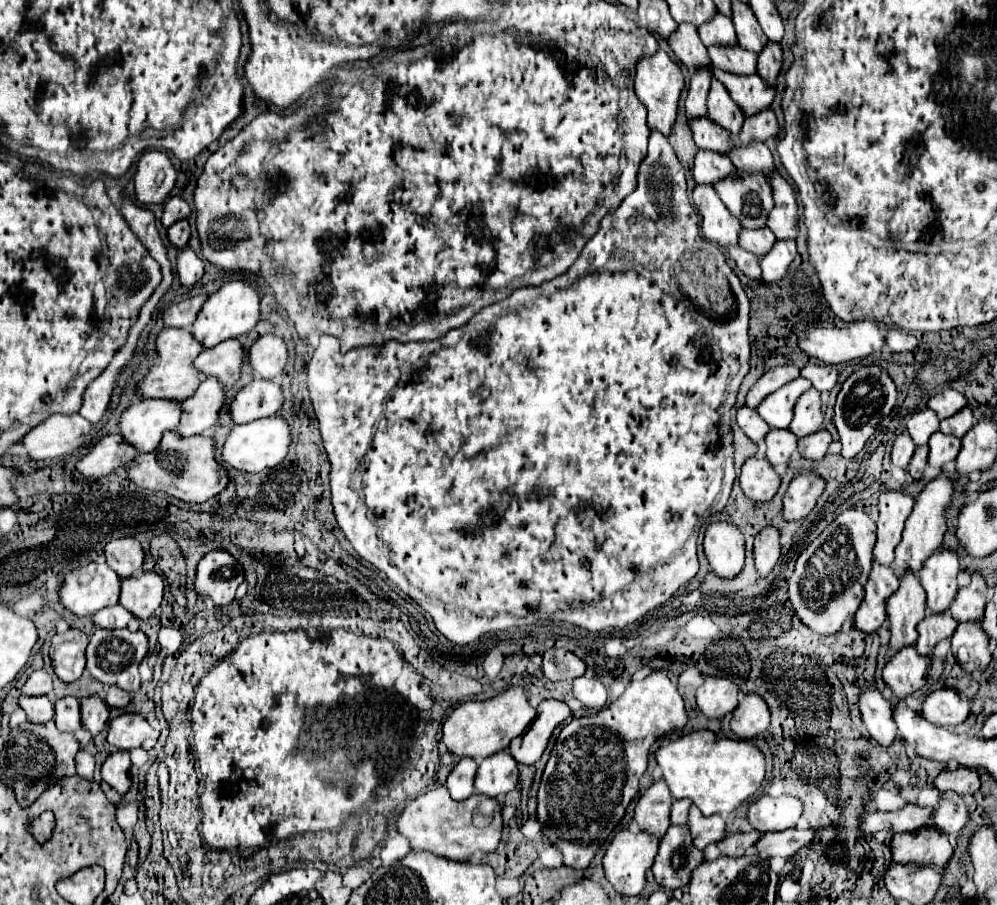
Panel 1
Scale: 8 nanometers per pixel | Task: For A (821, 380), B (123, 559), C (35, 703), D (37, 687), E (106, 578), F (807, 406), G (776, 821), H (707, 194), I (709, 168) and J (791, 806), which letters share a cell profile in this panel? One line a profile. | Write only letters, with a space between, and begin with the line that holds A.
A
B
C
D
E
F
G J
H
I

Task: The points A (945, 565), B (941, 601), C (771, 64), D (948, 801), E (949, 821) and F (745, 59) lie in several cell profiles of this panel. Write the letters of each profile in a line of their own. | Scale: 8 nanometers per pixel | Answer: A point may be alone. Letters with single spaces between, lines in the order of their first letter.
A B
C
D E
F

